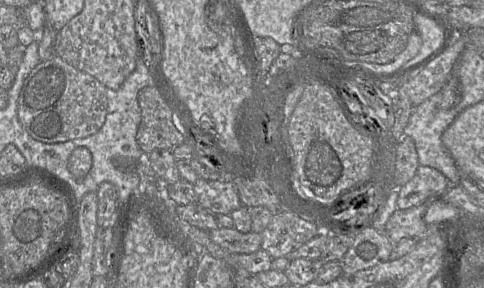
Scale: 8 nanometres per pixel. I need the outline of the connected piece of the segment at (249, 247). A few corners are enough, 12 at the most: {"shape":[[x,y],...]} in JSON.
{"shape":[[233,228],[209,231],[211,240],[230,253],[261,249],[260,233]]}

